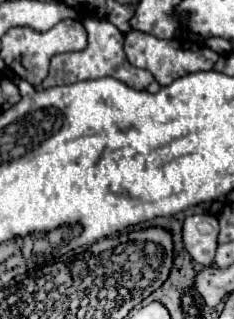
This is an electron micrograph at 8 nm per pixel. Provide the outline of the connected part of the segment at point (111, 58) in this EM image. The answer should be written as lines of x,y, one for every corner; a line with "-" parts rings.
85,18
83,26
89,34
87,40
87,48
79,50
79,52
65,52
65,54
57,54
55,58
51,58
51,70
49,76
45,78
45,82
39,88
49,88
49,86
59,86
59,84
75,84
81,80
99,80
105,76
111,76
135,90
145,90
155,78
151,72
135,68
133,64
129,64
129,60
125,58
123,52
123,34
117,30
117,26
113,26
107,20
97,20
97,18

